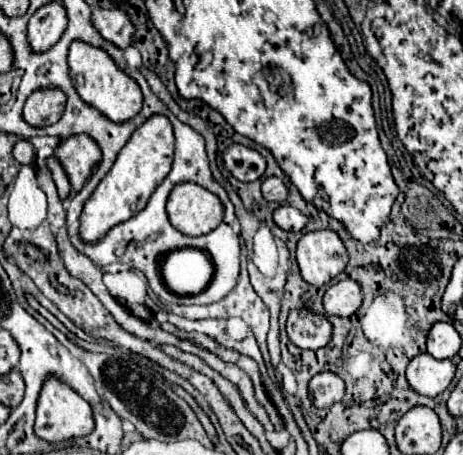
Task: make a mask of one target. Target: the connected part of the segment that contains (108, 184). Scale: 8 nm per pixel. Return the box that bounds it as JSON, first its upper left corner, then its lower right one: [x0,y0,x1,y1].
[79,115,175,243]

